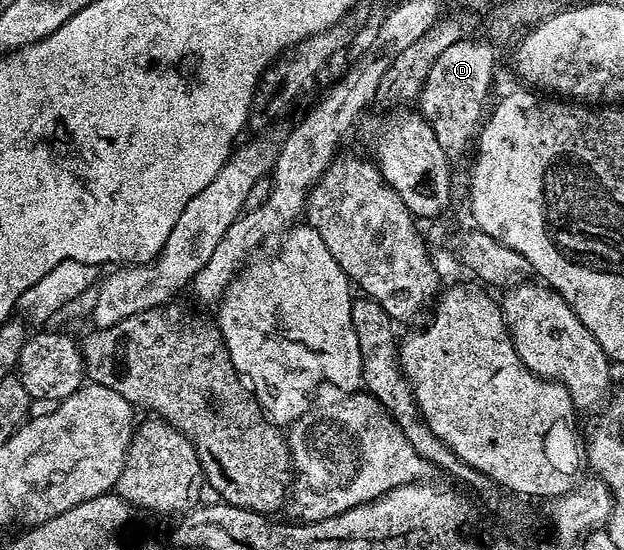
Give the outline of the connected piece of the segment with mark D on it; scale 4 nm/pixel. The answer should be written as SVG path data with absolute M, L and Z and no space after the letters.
M464 38L447 48L428 72L417 102L419 112L431 124L439 146L451 160L461 157L468 149L470 151L480 133L485 114L483 104L493 80L494 68L494 48L485 42Z

